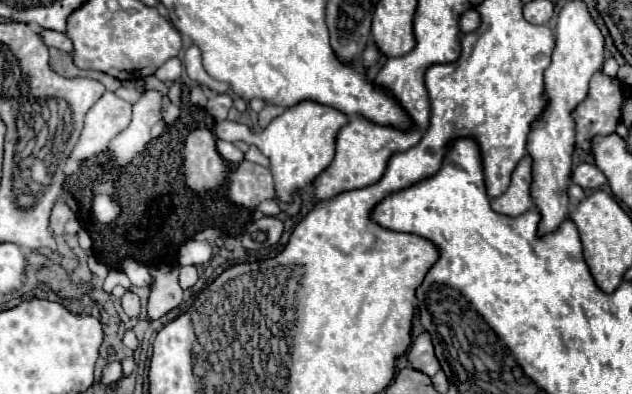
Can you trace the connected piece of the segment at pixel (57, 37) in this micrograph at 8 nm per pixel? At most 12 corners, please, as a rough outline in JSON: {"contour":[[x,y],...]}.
{"contour":[[41,29],[47,47],[71,51],[71,39],[61,31]]}

